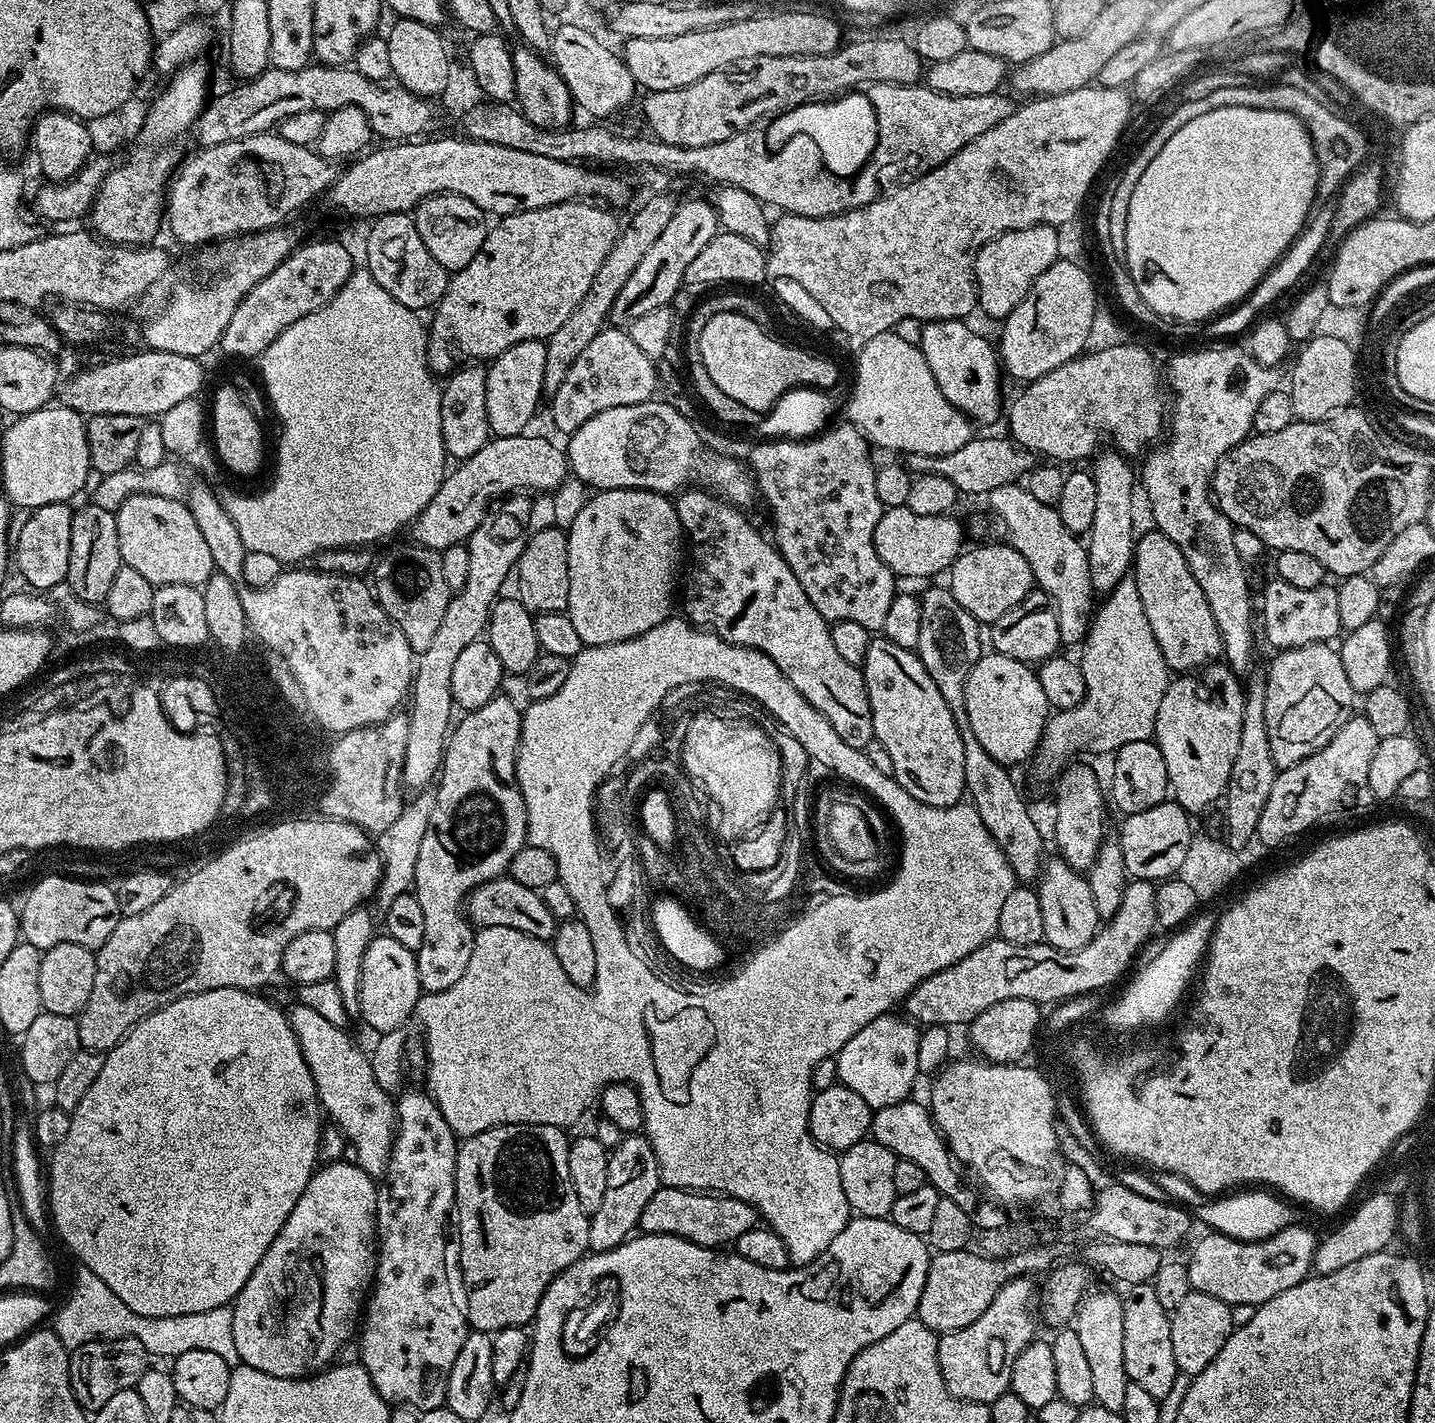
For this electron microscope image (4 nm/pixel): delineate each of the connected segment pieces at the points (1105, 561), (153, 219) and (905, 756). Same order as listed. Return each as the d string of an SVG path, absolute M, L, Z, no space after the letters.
M1119 450L1111 451L1101 451L1091 461L1093 464L1090 464L1098 498L1094 498L1094 522L1092 529L1086 533L1086 547L1090 562L1090 582L1093 593L1096 594L1112 592L1124 578L1129 577L1138 539L1134 522L1130 522L1130 502L1138 486L1138 476L1137 473L1136 476L1132 473L1132 468L1128 465L1131 464L1129 457Z
M203 59L191 60L172 73L168 84L149 103L149 114L139 134L139 143L148 148L140 148L128 156L125 164L111 169L100 183L96 201L90 213L91 231L101 240L121 246L148 246L160 232L160 224L166 220L166 189L181 163L182 156L176 152L155 152L152 148L164 148L196 127L205 105L209 103L208 68Z
M874 638L862 665L872 707L875 739L890 754L891 775L908 793L932 808L961 803L964 787L964 747L946 698L922 666L919 655L883 638Z

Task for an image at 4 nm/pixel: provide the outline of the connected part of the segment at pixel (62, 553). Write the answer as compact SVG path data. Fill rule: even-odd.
M52 503L31 509L28 521L20 528L20 537L14 540L14 568L24 575L29 589L44 590L55 584L63 585L68 574L70 534L73 509L67 503Z

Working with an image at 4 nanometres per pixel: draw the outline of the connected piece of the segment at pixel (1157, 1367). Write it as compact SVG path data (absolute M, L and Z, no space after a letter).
M1151 1283L1130 1285L1122 1296L1122 1362L1126 1362L1126 1374L1131 1383L1150 1390L1157 1398L1170 1394L1174 1386L1174 1378L1178 1375L1174 1362L1174 1345L1170 1342L1171 1315L1158 1302L1158 1294L1154 1294Z

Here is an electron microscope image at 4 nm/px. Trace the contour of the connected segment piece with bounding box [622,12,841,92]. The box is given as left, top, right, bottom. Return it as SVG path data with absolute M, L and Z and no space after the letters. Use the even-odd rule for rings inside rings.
M816 12L756 14L752 20L735 21L672 38L629 39L622 59L641 89L648 92L674 90L714 74L714 70L763 56L825 56L841 43L840 32L828 16Z

